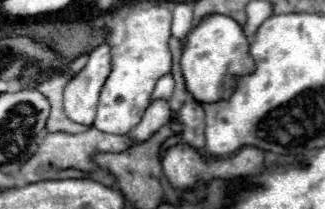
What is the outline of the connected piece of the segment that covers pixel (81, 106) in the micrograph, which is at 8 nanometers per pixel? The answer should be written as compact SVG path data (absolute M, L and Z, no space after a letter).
M106 44L88 54L88 62L64 88L64 112L72 122L92 124L100 90L110 74L110 48Z

